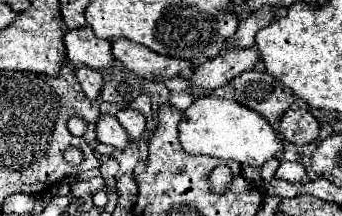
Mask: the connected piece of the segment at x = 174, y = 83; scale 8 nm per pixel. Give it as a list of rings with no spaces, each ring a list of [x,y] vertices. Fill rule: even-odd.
[[[173,77],[164,82],[167,89],[171,92],[186,92],[191,93],[192,87],[190,80],[186,80],[182,77]]]

